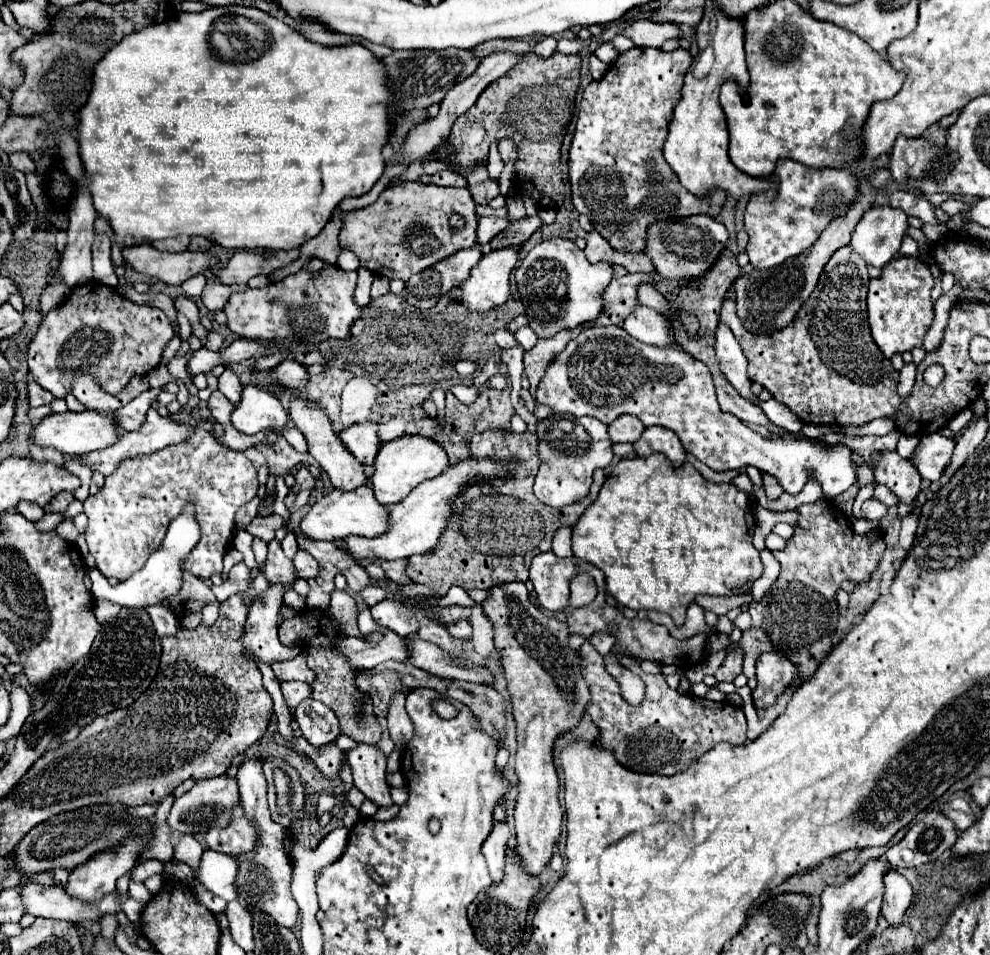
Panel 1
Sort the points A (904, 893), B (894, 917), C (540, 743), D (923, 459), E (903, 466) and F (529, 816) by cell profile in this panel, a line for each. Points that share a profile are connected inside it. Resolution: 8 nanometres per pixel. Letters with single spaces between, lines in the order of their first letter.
A B
C F
D
E

